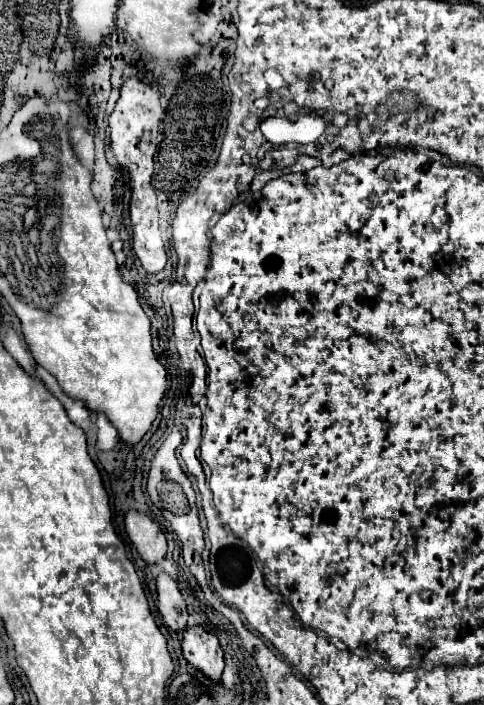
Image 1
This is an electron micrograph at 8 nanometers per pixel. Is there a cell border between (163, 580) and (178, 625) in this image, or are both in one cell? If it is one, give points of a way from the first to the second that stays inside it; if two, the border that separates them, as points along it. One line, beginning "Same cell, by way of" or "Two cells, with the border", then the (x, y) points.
Same cell, by way of (174, 625)

